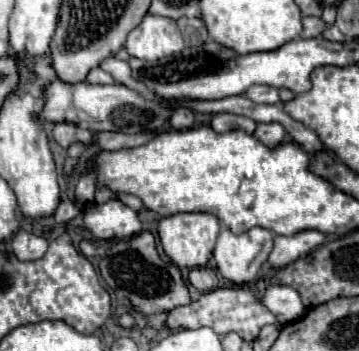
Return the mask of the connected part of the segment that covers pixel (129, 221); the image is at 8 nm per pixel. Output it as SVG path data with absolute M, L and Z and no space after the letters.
M117 198L105 204L91 204L83 212L85 228L101 240L131 238L141 232L141 222L135 210L127 208Z

